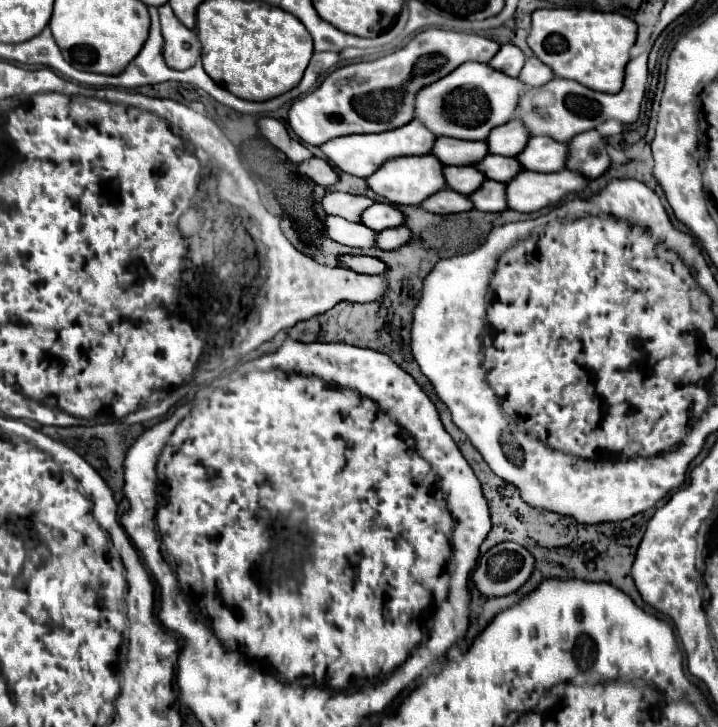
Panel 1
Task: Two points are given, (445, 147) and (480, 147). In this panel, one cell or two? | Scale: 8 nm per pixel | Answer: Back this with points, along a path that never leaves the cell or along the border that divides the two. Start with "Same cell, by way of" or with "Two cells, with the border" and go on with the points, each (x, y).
Same cell, by way of (463, 149)

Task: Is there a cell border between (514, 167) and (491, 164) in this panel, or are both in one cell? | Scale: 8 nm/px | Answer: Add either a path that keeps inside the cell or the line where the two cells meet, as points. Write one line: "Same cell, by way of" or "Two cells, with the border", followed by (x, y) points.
Same cell, by way of (503, 172)

